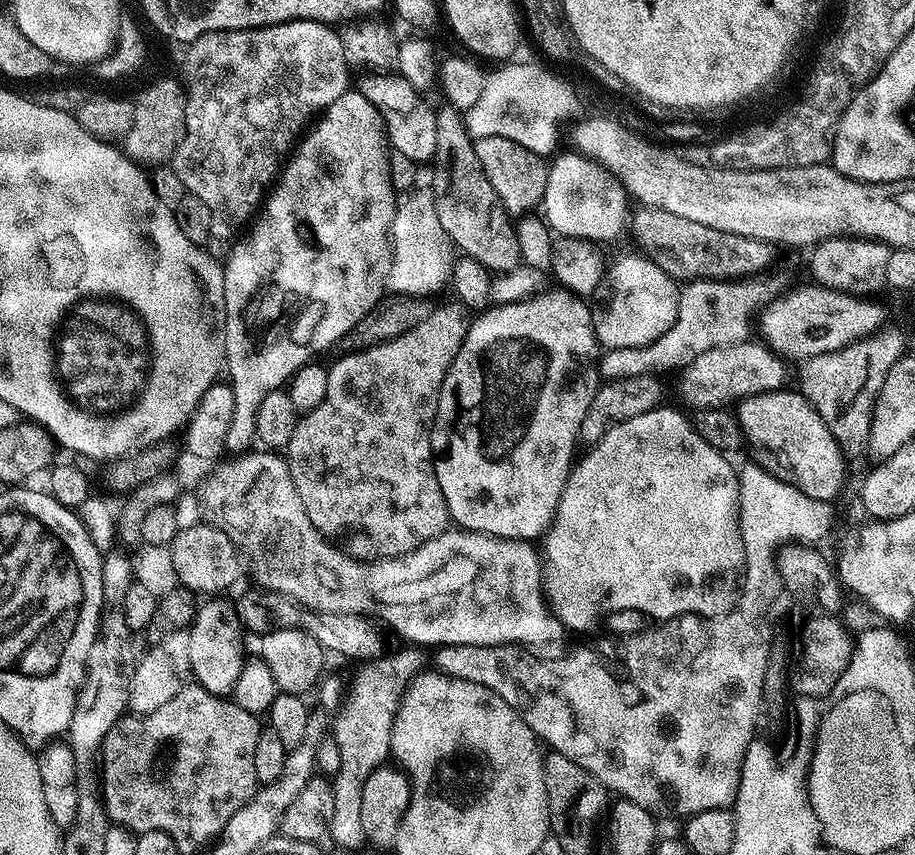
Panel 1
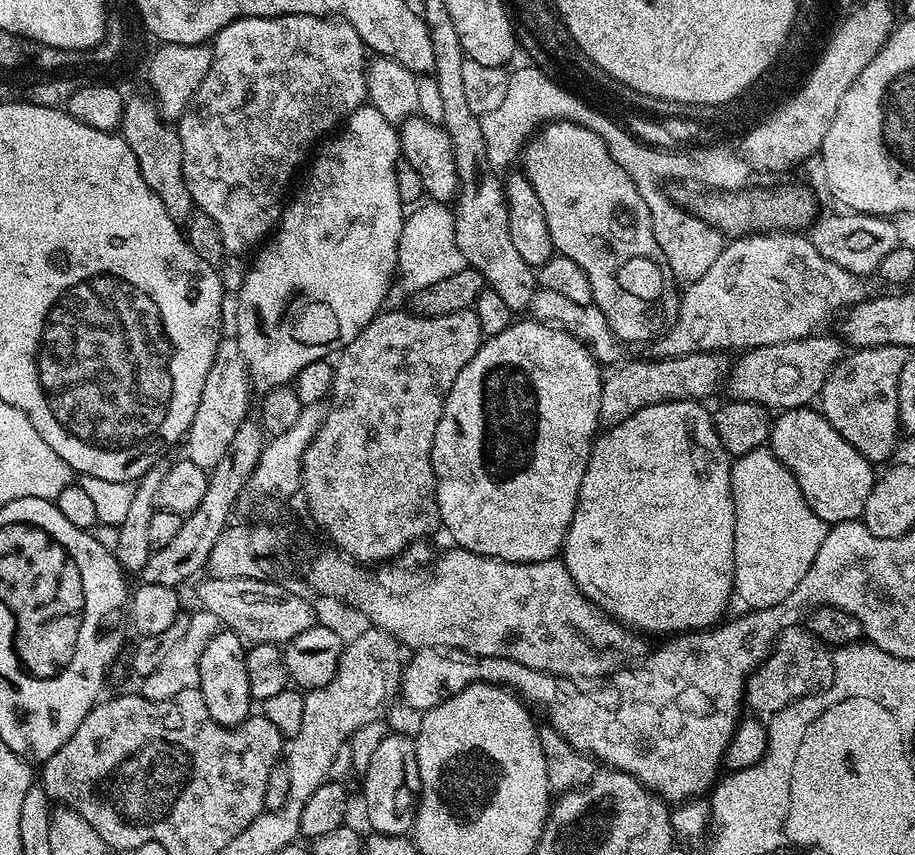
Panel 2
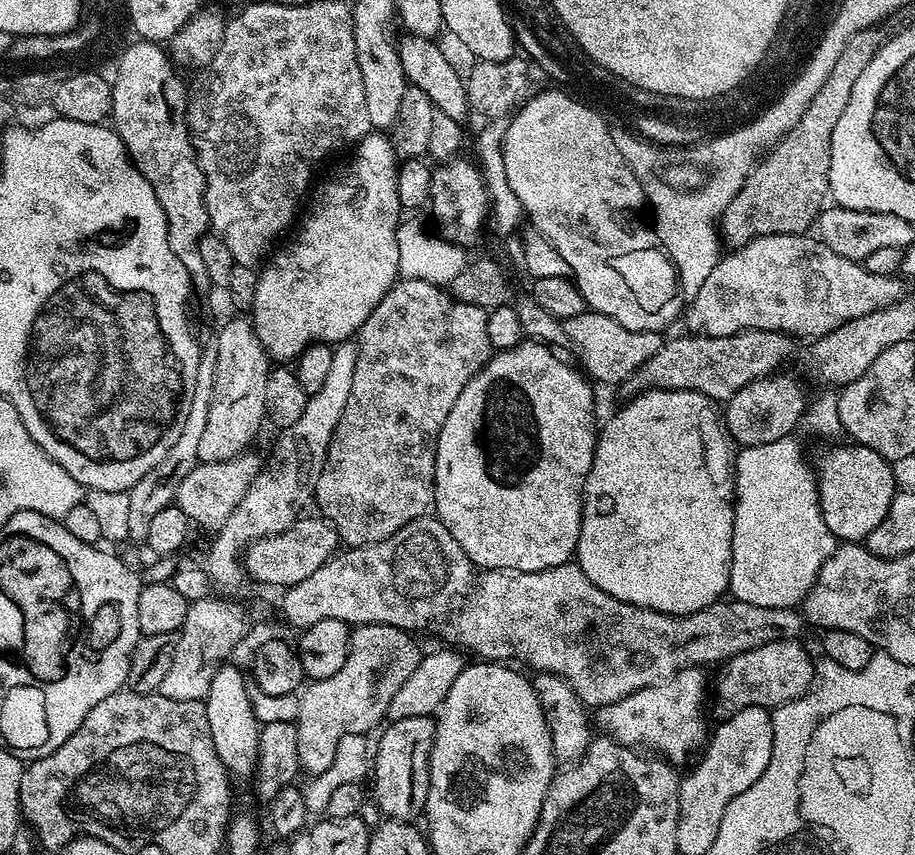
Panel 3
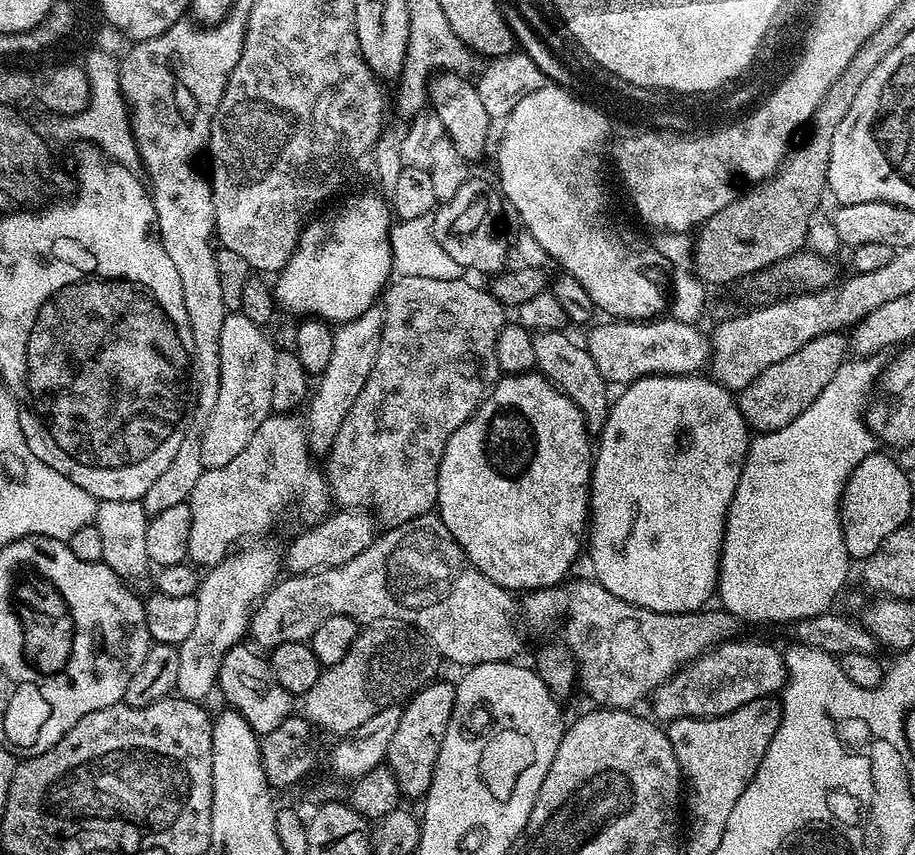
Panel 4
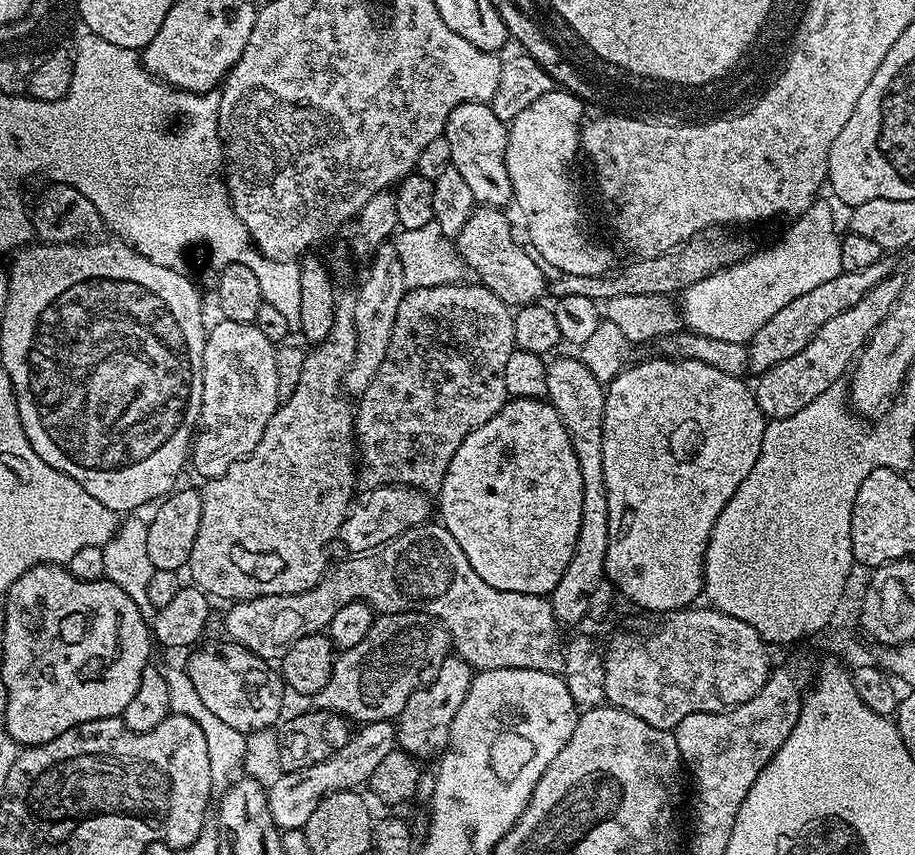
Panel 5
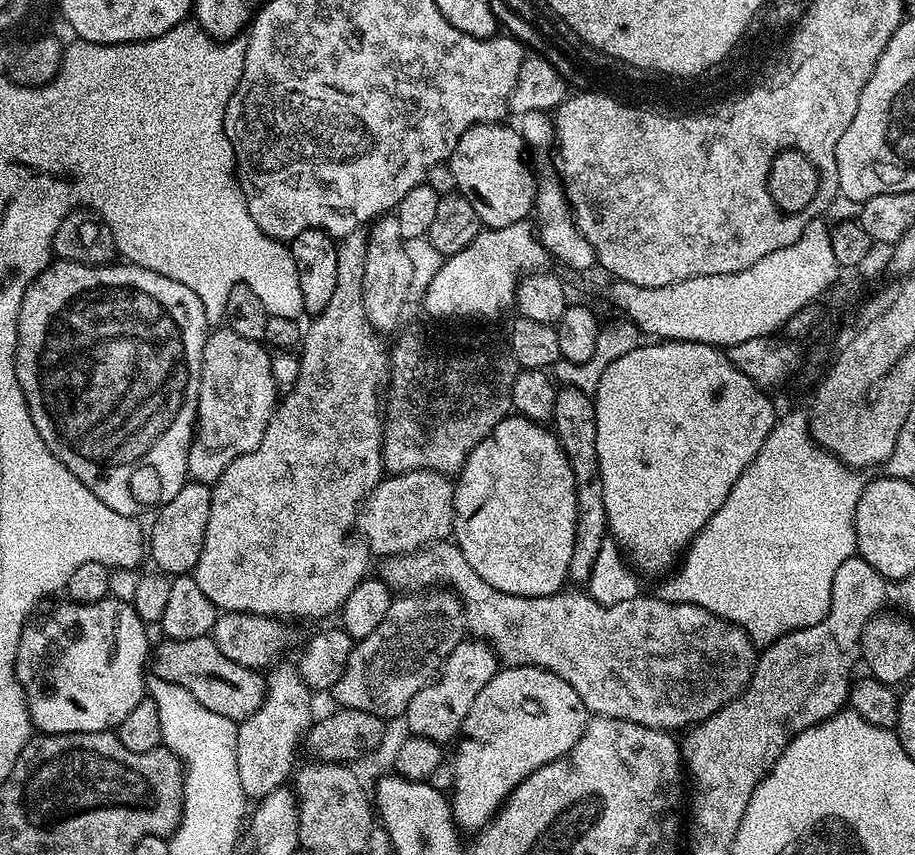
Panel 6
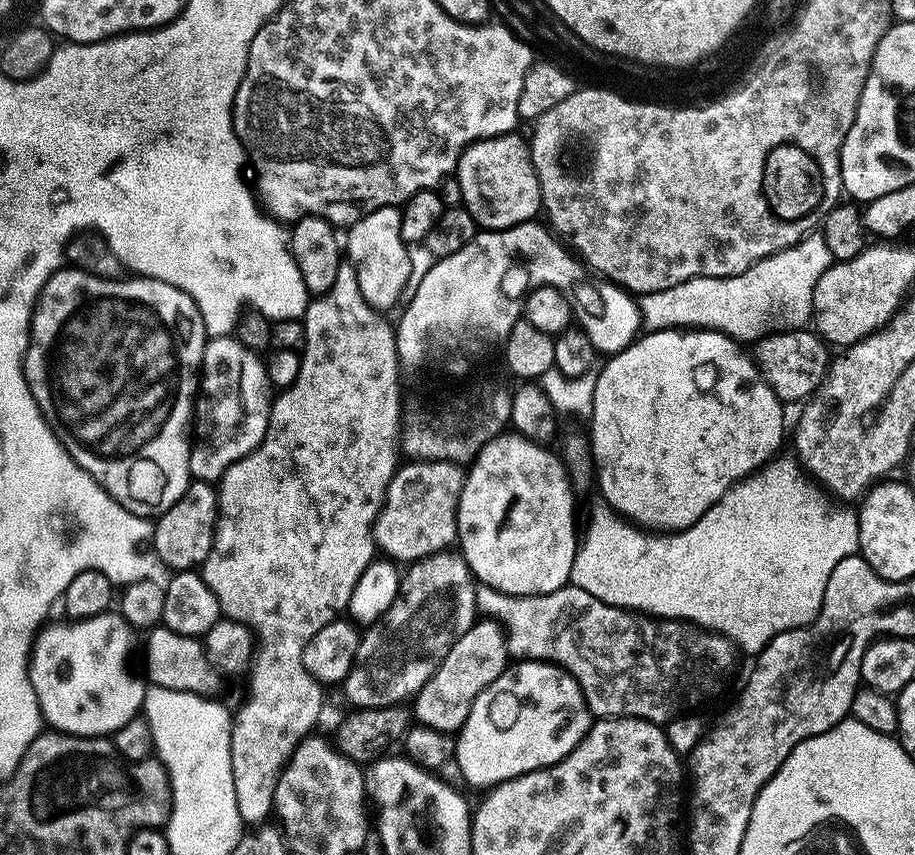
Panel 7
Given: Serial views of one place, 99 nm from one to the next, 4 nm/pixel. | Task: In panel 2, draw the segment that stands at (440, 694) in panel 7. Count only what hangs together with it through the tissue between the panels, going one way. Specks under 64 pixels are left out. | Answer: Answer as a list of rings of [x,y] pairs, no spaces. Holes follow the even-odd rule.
[[[389,731],[371,755],[370,764],[362,772],[364,778],[364,812],[368,815],[368,824],[373,833],[381,832],[387,836],[408,836],[416,827],[416,809],[418,807],[418,754],[415,739],[410,735]]]

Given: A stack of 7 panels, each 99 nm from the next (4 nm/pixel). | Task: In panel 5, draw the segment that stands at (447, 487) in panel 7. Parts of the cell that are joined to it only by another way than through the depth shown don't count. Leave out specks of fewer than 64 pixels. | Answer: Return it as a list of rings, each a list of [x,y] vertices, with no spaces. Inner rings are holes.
[[[381,484],[378,488],[357,491],[340,527],[339,543],[344,543],[352,554],[369,552],[372,548],[382,546],[414,526],[429,523],[428,511],[431,508],[433,511],[434,504],[428,500],[431,500],[429,493],[419,488],[408,488],[404,484]]]

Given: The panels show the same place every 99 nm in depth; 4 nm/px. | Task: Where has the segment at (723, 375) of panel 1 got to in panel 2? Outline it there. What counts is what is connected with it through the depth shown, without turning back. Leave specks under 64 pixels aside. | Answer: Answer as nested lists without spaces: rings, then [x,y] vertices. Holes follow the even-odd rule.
[[[813,334],[794,342],[775,343],[749,349],[739,358],[737,364],[729,369],[726,392],[733,400],[753,401],[775,411],[788,411],[807,407],[813,403],[824,388],[829,374],[843,359],[843,341],[832,336]]]

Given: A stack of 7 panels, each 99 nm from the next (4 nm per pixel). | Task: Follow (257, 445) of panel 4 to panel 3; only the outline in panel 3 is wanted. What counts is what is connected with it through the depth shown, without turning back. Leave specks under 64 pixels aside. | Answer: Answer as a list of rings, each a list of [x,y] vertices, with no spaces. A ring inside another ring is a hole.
[[[249,450],[226,462],[196,464],[194,470],[190,470],[186,478],[182,478],[182,486],[178,486],[178,494],[174,501],[176,507],[194,514],[195,523],[199,527],[201,524],[208,534],[215,534],[224,525],[226,518],[234,514],[234,506],[242,502],[242,494],[246,494],[250,482],[254,482],[254,478],[262,470],[262,460],[260,464],[259,458],[254,453],[255,451]]]

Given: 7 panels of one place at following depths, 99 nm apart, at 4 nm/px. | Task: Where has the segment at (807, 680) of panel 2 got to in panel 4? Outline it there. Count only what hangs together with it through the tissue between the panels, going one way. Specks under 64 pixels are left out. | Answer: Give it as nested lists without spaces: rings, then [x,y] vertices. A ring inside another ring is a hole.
[[[733,638],[723,644],[716,645],[710,651],[704,652],[696,660],[691,660],[675,672],[664,684],[659,684],[650,697],[652,703],[651,715],[660,722],[680,720],[684,716],[711,718],[725,716],[738,706],[746,706],[746,702],[754,702],[754,698],[776,696],[788,683],[788,668],[784,665],[784,653],[772,644],[755,644],[752,640]]]

